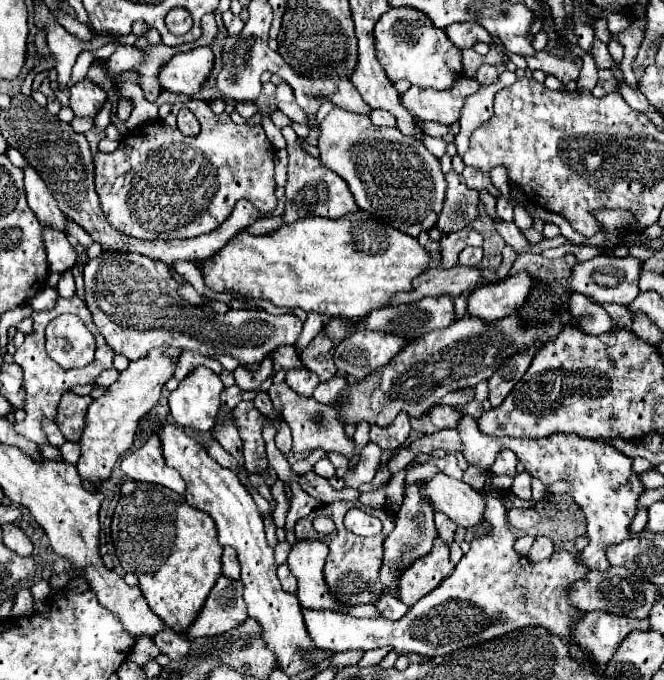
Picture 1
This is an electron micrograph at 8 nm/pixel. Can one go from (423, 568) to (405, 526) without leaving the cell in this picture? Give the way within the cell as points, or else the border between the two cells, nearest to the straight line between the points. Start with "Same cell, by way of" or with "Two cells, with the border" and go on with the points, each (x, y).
Two cells, with the border (399, 582), (402, 579), (403, 572), (406, 572), (407, 568), (410, 568), (411, 564), (415, 563), (415, 560), (432, 552), (435, 540), (439, 539)

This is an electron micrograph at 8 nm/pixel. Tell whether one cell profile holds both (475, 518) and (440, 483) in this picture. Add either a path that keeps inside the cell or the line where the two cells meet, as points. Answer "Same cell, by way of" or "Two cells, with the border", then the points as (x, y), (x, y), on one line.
Same cell, by way of (461, 499)

